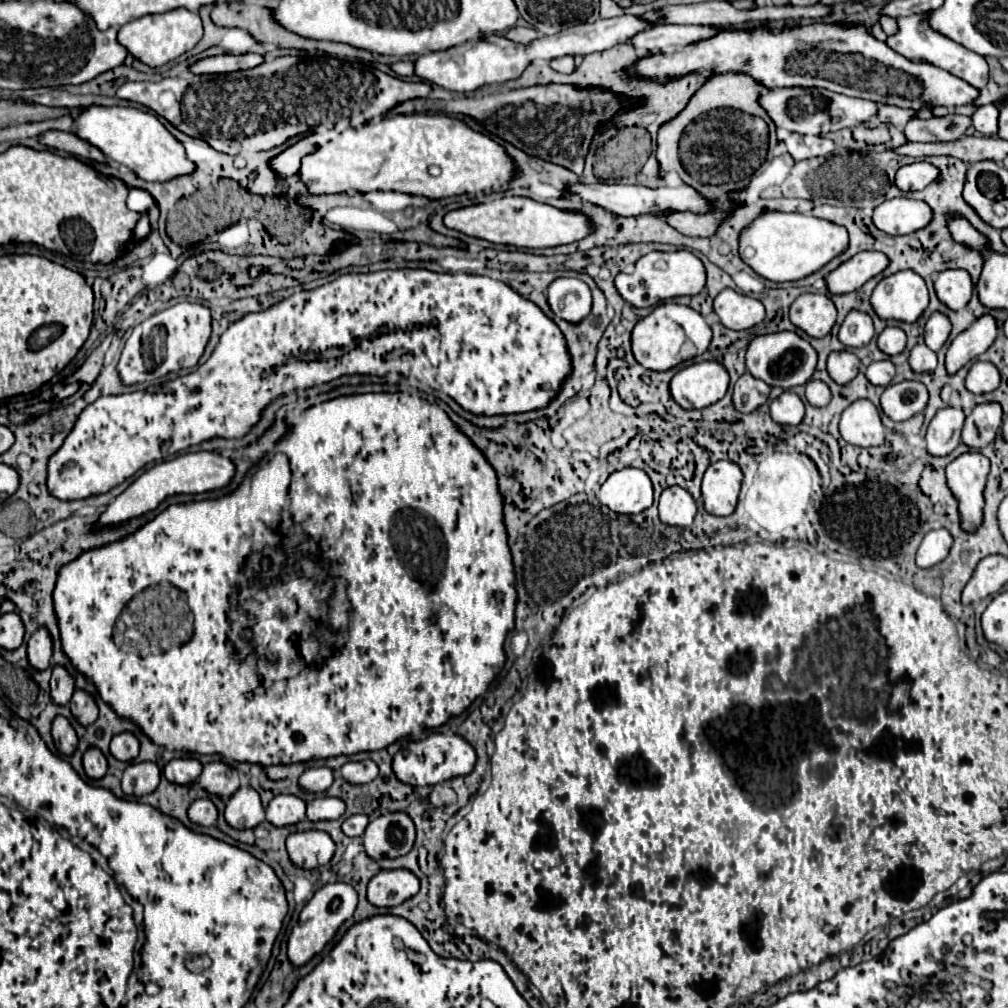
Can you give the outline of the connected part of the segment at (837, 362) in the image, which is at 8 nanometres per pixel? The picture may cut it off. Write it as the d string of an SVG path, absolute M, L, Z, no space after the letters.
M832 352L828 356L828 374L836 384L848 384L856 378L860 370L860 360L854 352Z

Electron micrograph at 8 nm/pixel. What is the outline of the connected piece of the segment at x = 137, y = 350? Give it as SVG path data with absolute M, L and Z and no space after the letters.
M180 302L168 310L162 310L134 328L132 336L128 338L122 350L122 358L118 364L120 378L124 384L136 384L160 378L180 368L192 368L198 364L208 338L210 310L206 306L196 302Z

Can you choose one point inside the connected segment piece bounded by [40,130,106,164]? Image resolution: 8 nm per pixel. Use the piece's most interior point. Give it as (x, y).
(66, 141)

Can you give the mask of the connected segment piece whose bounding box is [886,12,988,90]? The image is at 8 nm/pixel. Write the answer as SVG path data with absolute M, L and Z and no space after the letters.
M926 12L912 14L912 16L900 16L900 18L896 18L896 22L898 22L898 32L888 36L888 40L886 40L886 44L892 50L900 52L902 56L906 56L912 62L926 62L926 64L934 64L942 70L948 70L950 74L962 78L964 82L968 82L970 86L974 86L978 90L986 86L986 82L988 82L988 64L986 64L986 60L980 54L964 48L962 44L958 44L958 42L950 40L948 36L940 34L938 30L934 30L928 22Z

